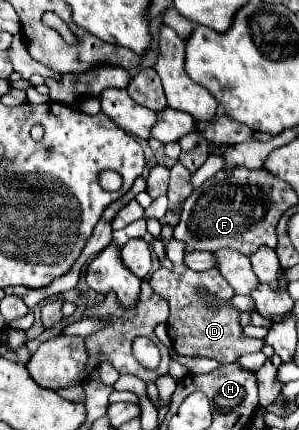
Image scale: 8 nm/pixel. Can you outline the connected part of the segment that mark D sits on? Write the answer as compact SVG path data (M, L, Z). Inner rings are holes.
M171 239L167 245L167 257L173 261L173 271L159 268L151 275L153 289L163 295L171 305L171 315L167 321L167 331L173 341L173 347L177 355L205 355L213 357L219 363L233 363L237 357L253 351L263 349L261 339L251 339L243 333L243 327L237 321L237 307L231 305L233 289L227 285L227 281L221 277L217 269L207 269L201 273L195 273L183 265L183 253L185 243ZM201 291L207 293L207 297L215 299L215 305L209 305L207 299L201 295Z

